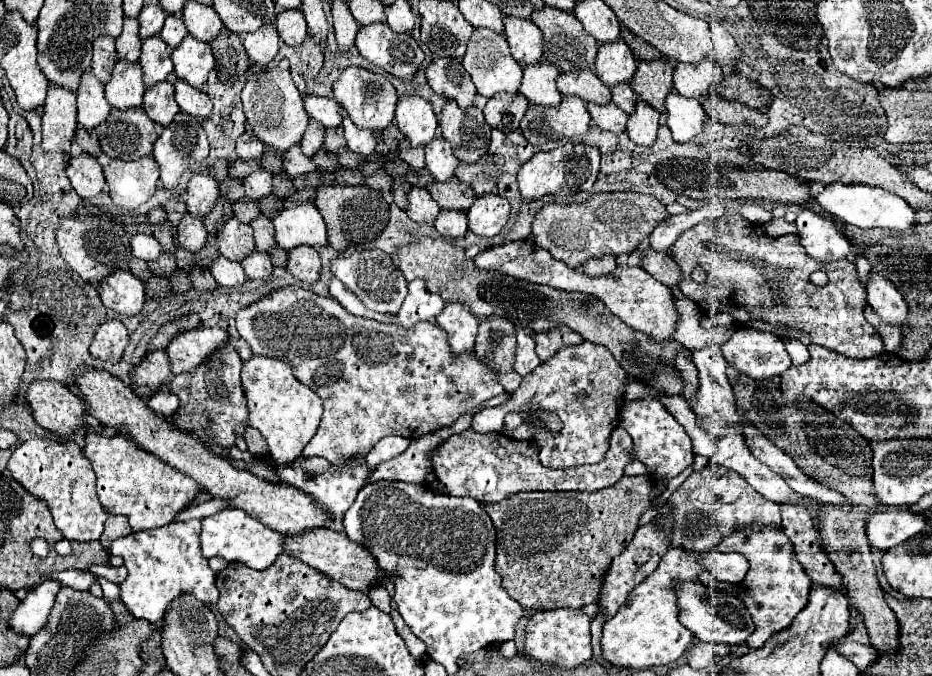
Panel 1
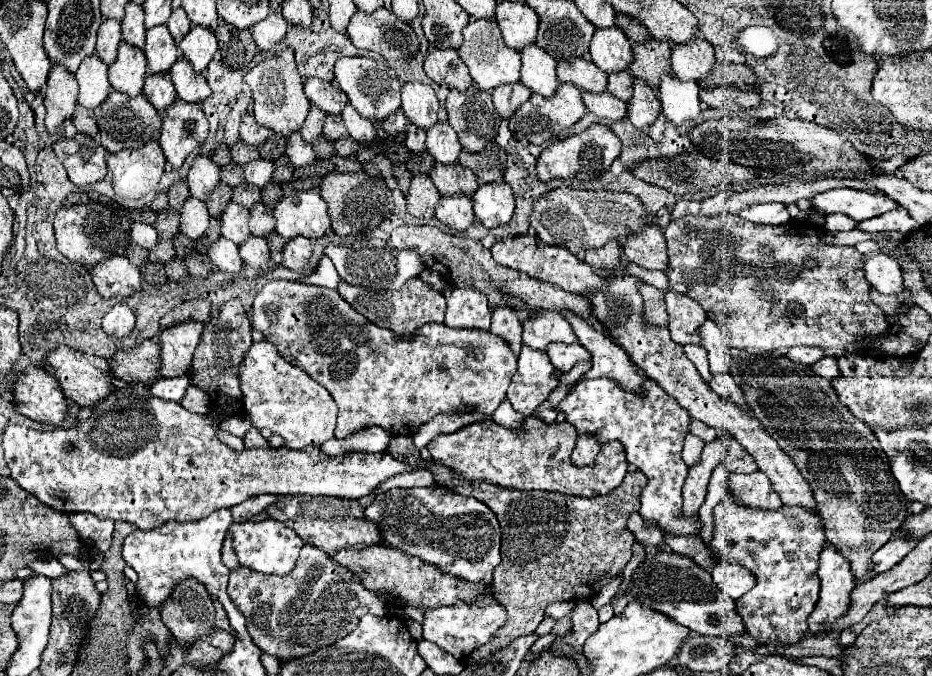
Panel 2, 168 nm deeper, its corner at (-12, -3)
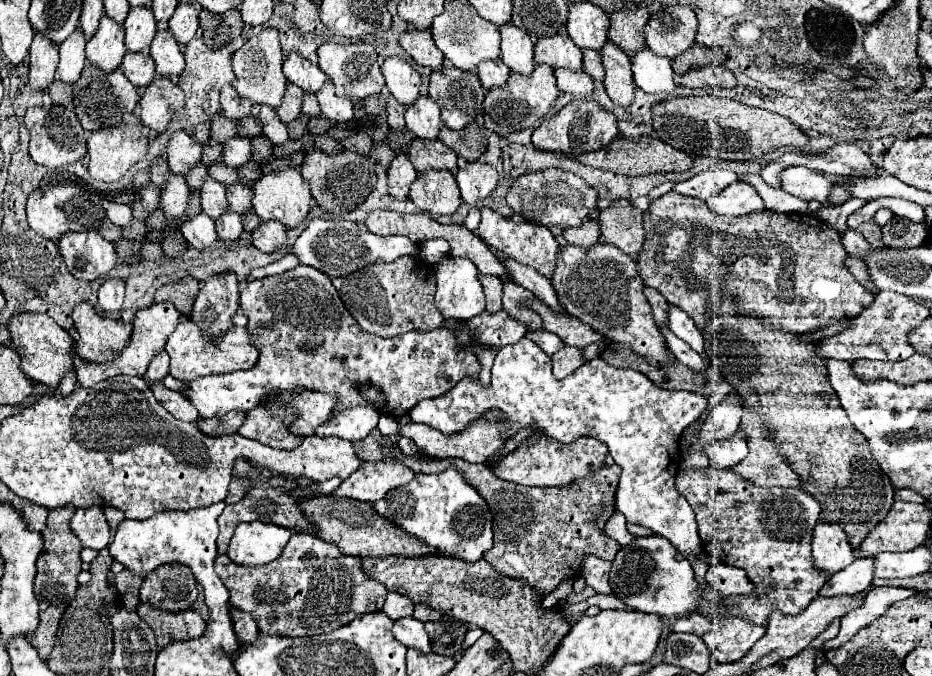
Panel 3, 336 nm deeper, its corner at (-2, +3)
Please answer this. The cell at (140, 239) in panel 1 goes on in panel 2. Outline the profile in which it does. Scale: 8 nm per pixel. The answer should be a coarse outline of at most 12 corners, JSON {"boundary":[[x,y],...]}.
{"boundary":[[133,224],[131,238],[145,250],[153,250],[159,234],[149,224]]}

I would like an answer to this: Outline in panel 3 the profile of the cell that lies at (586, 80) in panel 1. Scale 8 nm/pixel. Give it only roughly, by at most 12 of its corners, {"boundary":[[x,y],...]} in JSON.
{"boundary":[[569,36],[535,42],[535,62],[583,68],[583,54]]}

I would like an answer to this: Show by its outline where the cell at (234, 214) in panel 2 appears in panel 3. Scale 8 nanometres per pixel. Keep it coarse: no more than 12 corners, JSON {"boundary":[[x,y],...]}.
{"boundary":[[211,176],[201,184],[201,208],[217,220],[227,212],[225,186]]}

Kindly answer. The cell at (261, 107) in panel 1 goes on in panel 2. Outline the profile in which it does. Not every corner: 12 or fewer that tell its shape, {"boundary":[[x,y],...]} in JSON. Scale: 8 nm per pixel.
{"boundary":[[285,48],[249,70],[259,126],[301,130],[311,102],[295,52]]}

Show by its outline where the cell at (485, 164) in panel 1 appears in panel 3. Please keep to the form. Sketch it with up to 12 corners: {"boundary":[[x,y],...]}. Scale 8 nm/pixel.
{"boundary":[[441,126],[439,138],[467,162],[485,154],[483,128]]}

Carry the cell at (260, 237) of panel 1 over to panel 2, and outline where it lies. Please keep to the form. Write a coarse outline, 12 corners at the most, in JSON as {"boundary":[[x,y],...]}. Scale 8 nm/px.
{"boundary":[[265,204],[251,208],[253,236],[267,238],[275,232],[273,210]]}

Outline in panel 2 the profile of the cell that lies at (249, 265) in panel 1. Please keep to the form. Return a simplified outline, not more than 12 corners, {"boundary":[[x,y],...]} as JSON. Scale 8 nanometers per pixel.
{"boundary":[[251,236],[239,246],[243,262],[267,270],[271,252],[267,240]]}

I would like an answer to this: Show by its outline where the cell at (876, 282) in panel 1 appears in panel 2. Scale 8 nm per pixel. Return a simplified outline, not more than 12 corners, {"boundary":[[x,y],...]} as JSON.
{"boundary":[[865,256],[865,278],[885,296],[905,290],[895,258]]}

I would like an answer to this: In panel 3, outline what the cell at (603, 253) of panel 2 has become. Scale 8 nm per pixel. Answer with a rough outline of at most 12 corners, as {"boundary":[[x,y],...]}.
{"boundary":[[585,220],[579,228],[563,228],[569,244],[587,248],[599,242],[597,220]]}

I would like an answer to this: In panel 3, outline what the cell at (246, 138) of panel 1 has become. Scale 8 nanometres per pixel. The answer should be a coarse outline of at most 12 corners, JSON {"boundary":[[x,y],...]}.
{"boundary":[[231,84],[221,88],[221,110],[241,120],[251,114],[251,100]]}

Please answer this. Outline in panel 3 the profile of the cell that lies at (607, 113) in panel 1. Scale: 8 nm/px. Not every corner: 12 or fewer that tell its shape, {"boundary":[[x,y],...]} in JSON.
{"boundary":[[557,68],[557,88],[589,96],[593,80],[583,70]]}

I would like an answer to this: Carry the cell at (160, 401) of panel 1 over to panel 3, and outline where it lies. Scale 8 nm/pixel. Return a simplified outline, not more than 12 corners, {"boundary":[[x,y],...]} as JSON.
{"boundary":[[159,352],[143,378],[163,380],[169,374],[169,356]]}

